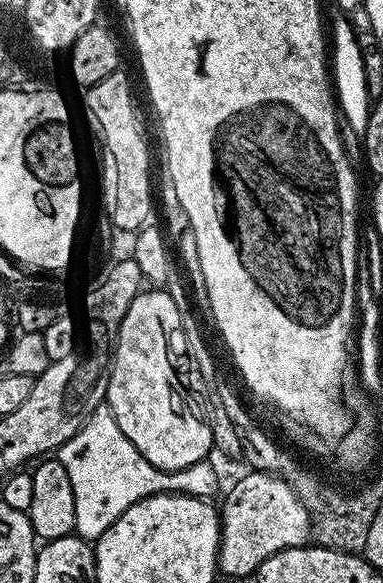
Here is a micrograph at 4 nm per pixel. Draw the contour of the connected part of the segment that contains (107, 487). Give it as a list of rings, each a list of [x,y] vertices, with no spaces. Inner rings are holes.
[[[105,405],[97,407],[79,433],[59,448],[59,458],[67,477],[71,477],[71,489],[75,489],[75,531],[86,541],[96,541],[124,511],[147,497],[166,493],[209,497],[217,487],[217,471],[212,462],[202,461],[182,471],[161,471],[151,465],[127,441]]]

